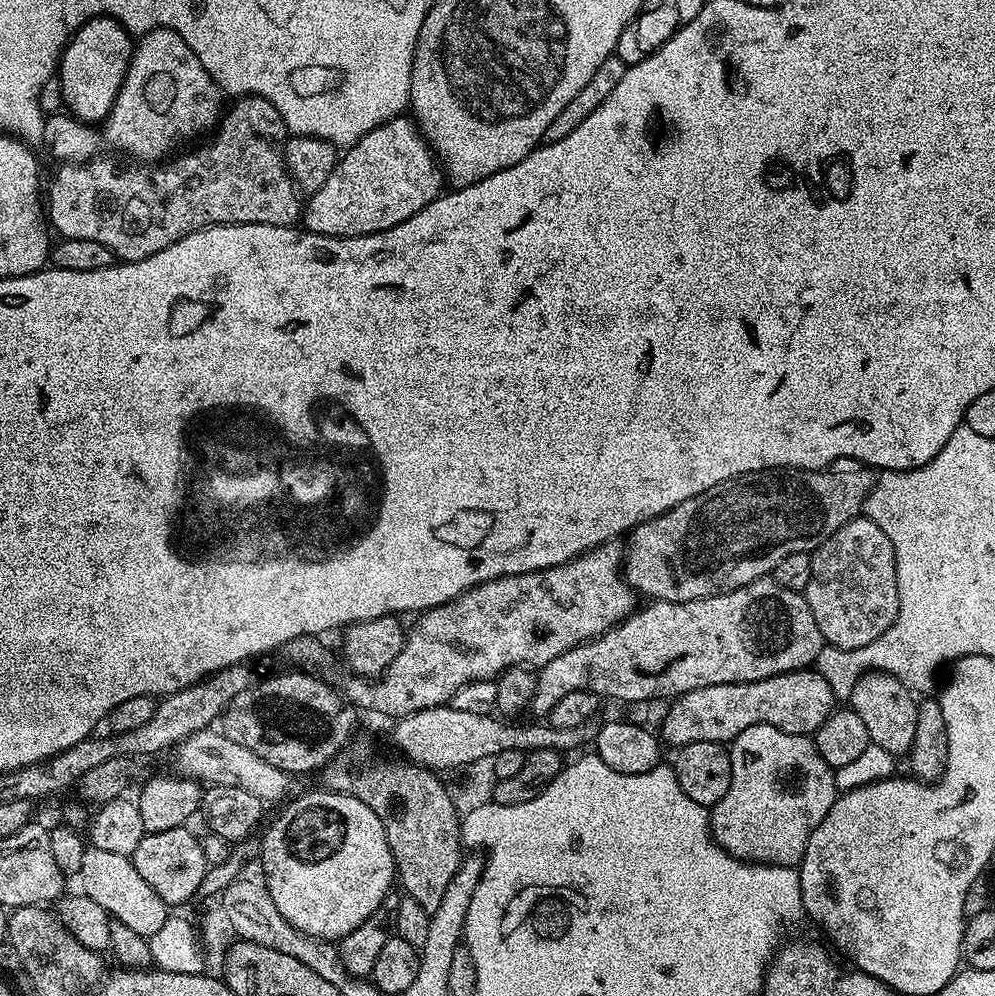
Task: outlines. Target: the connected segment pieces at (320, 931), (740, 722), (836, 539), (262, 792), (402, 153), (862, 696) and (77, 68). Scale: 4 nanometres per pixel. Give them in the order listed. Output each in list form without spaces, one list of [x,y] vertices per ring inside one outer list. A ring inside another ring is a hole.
[[[319,791],[292,800],[281,810],[280,817],[262,836],[258,860],[264,863],[262,880],[268,885],[270,898],[274,898],[274,906],[278,906],[282,918],[307,936],[339,942],[346,934],[358,930],[393,891],[397,879],[396,863],[386,842],[386,830],[382,830],[378,814],[374,814],[366,802],[358,802],[358,798],[345,792]]]
[[[811,667],[783,672],[758,682],[706,686],[690,690],[669,703],[672,705],[658,727],[658,735],[665,745],[673,744],[676,750],[690,742],[727,745],[735,736],[742,734],[742,730],[750,730],[750,726],[759,724],[778,726],[778,730],[786,730],[786,734],[812,736],[834,711],[837,700],[838,697],[830,690],[830,682]]]
[[[861,514],[830,534],[830,538],[826,538],[826,542],[822,542],[812,553],[810,582],[806,582],[806,590],[802,595],[810,606],[810,614],[814,614],[814,622],[818,622],[818,630],[822,630],[825,644],[833,644],[835,648],[842,650],[858,650],[858,646],[870,646],[874,638],[886,634],[900,605],[894,546],[886,530]]]
[[[215,727],[190,734],[190,738],[175,746],[174,754],[175,771],[204,786],[238,786],[238,790],[246,790],[246,794],[254,794],[254,798],[262,802],[276,800],[292,788],[293,773],[278,770],[278,766],[270,766],[266,758],[254,754],[254,750],[246,750],[246,746],[238,746],[238,742]]]
[[[401,114],[386,121],[380,128],[370,130],[358,143],[353,144],[337,159],[334,174],[326,178],[325,184],[307,197],[302,208],[302,224],[305,229],[323,236],[365,236],[390,230],[406,218],[418,214],[430,202],[441,195],[446,177],[438,167],[437,157],[424,139],[415,119]]]
[[[865,672],[863,676],[855,677],[853,686],[850,688],[850,696],[852,692],[852,700],[850,706],[858,714],[858,718],[862,718],[862,722],[866,722],[866,734],[871,743],[882,746],[882,750],[886,750],[890,755],[897,758],[903,757],[910,750],[910,746],[914,742],[914,726],[916,725],[916,705],[918,703],[913,689],[907,688],[902,682],[898,682],[898,678],[894,678],[885,672]]]
[[[93,16],[68,39],[60,56],[58,75],[61,80],[63,107],[78,120],[102,122],[118,98],[118,90],[130,66],[133,37],[110,16]]]

